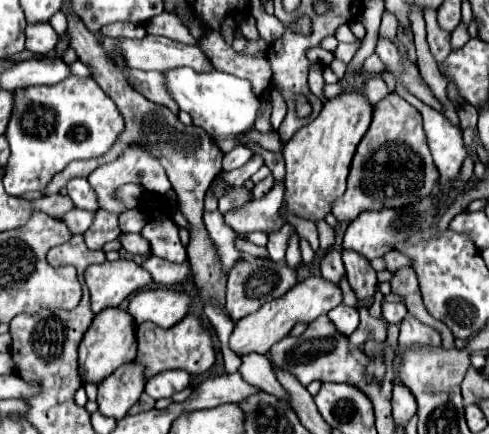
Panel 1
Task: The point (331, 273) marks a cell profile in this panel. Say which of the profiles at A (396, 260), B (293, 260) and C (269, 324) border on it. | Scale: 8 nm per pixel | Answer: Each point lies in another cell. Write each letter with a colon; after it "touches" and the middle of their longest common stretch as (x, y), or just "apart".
A: apart
B: apart
C: touches (328, 280)

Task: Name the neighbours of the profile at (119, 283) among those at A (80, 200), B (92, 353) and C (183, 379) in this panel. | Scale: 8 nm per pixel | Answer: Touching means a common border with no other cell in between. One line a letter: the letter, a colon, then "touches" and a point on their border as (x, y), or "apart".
A: apart
B: touches (106, 307)
C: apart

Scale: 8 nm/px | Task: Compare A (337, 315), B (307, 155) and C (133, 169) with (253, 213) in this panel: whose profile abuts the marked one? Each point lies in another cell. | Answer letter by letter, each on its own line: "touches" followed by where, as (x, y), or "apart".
A: apart
B: touches (281, 203)
C: apart

